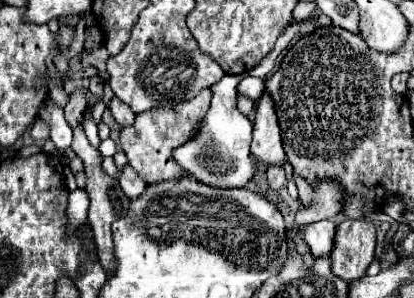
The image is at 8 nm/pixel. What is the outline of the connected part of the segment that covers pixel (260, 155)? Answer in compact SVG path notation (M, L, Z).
M263 92L263 96L259 98L257 110L255 110L251 152L257 162L267 164L267 166L277 166L285 162L279 120L275 118L275 106L267 92Z

